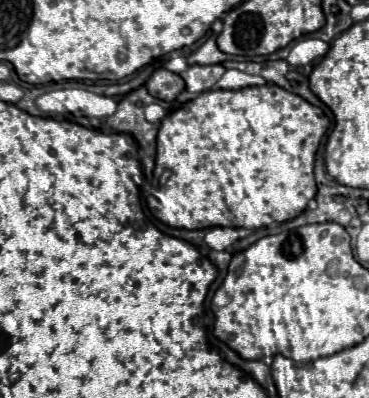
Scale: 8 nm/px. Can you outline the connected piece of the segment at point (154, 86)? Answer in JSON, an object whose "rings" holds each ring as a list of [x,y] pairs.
{"rings":[[[157,68],[151,78],[147,80],[147,90],[151,96],[165,100],[165,102],[173,102],[177,98],[179,92],[185,90],[185,82],[179,74],[169,72],[165,68]]]}

